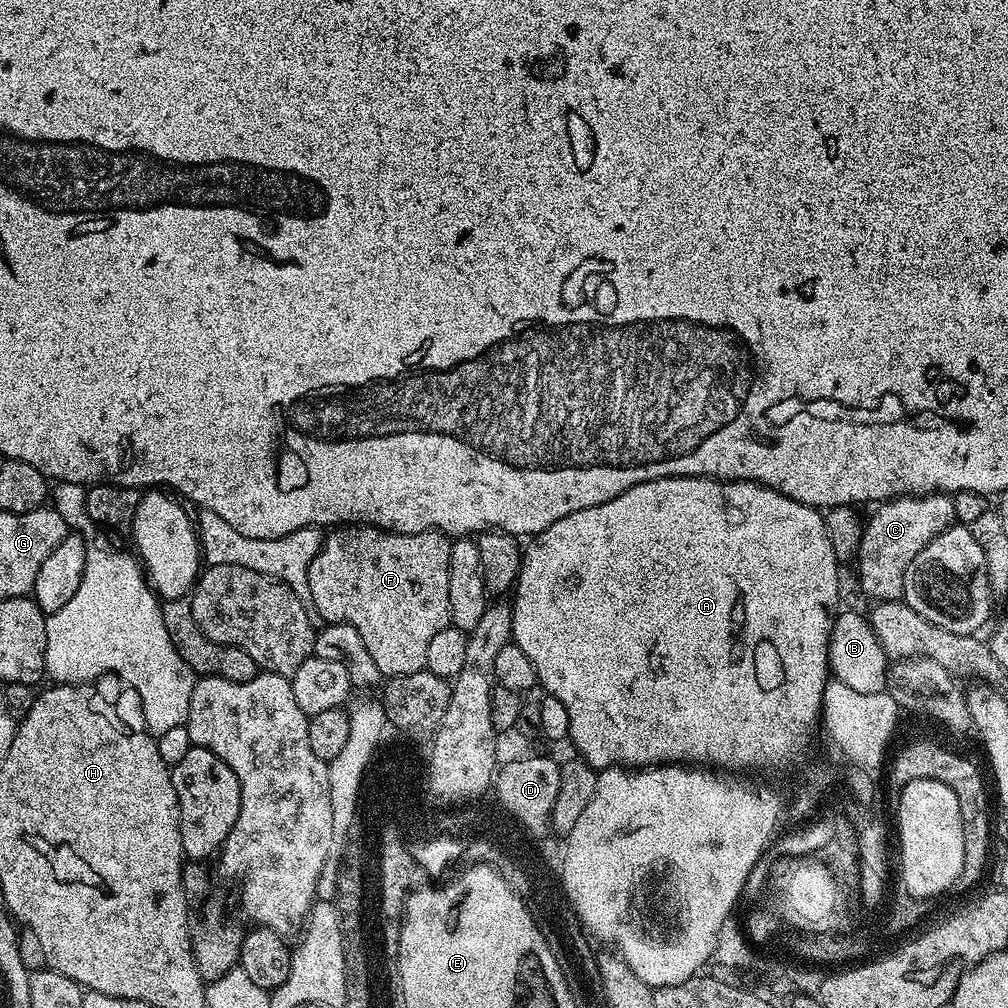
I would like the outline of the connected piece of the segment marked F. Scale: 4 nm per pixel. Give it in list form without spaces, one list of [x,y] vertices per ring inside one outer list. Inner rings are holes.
[[[354,524],[351,526],[336,526],[325,535],[324,545],[318,550],[314,562],[310,562],[308,571],[308,585],[310,586],[311,607],[315,615],[321,616],[321,621],[330,624],[349,624],[358,630],[358,635],[362,638],[362,643],[374,658],[378,666],[381,677],[391,678],[393,676],[405,676],[415,672],[425,671],[429,667],[430,661],[426,658],[426,650],[430,646],[430,641],[434,639],[434,634],[438,630],[449,627],[452,623],[450,618],[450,550],[452,540],[445,533],[439,530],[431,532],[394,532],[391,530],[381,530],[373,528],[367,524]]]

